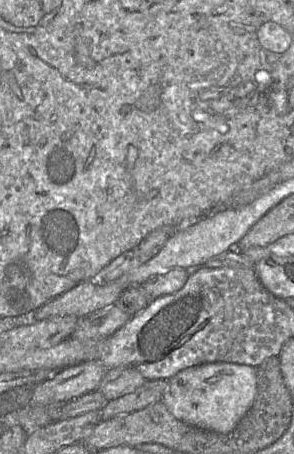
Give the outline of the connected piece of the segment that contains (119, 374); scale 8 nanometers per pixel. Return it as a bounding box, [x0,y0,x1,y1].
[96,367,146,401]

